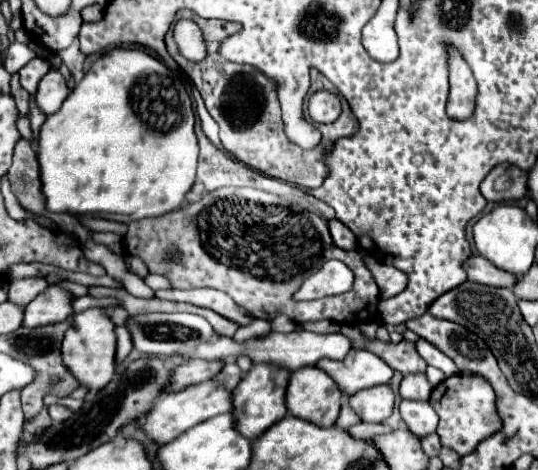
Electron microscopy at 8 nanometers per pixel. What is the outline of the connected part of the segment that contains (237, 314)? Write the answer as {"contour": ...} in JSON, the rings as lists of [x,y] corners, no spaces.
{"contour":[[[203,287],[203,289],[189,289],[189,291],[179,291],[179,289],[165,289],[165,291],[157,291],[157,297],[161,299],[169,299],[169,301],[185,301],[197,307],[207,307],[217,311],[219,315],[235,321],[237,325],[247,325],[251,323],[251,315],[247,315],[247,311],[243,311],[243,307],[239,307],[229,295]]]}

